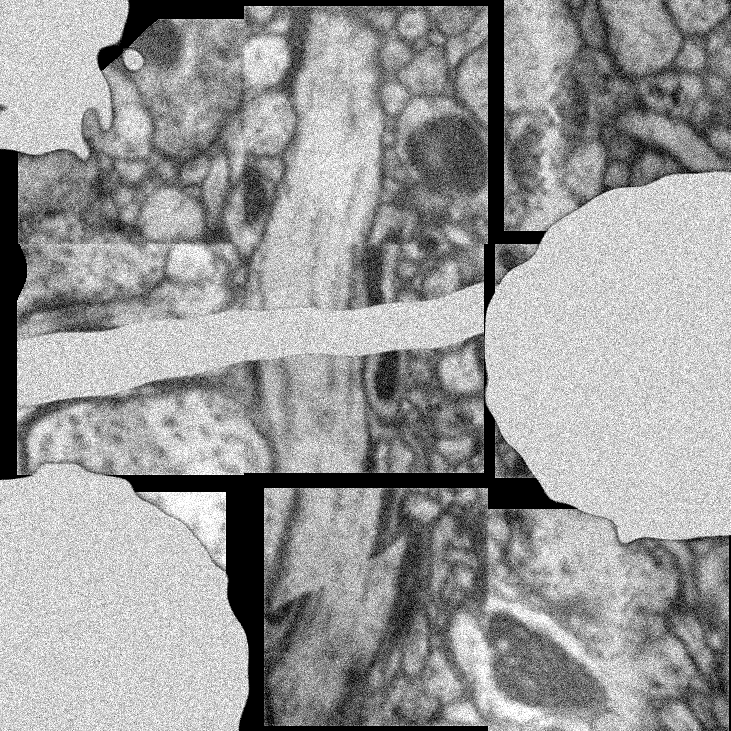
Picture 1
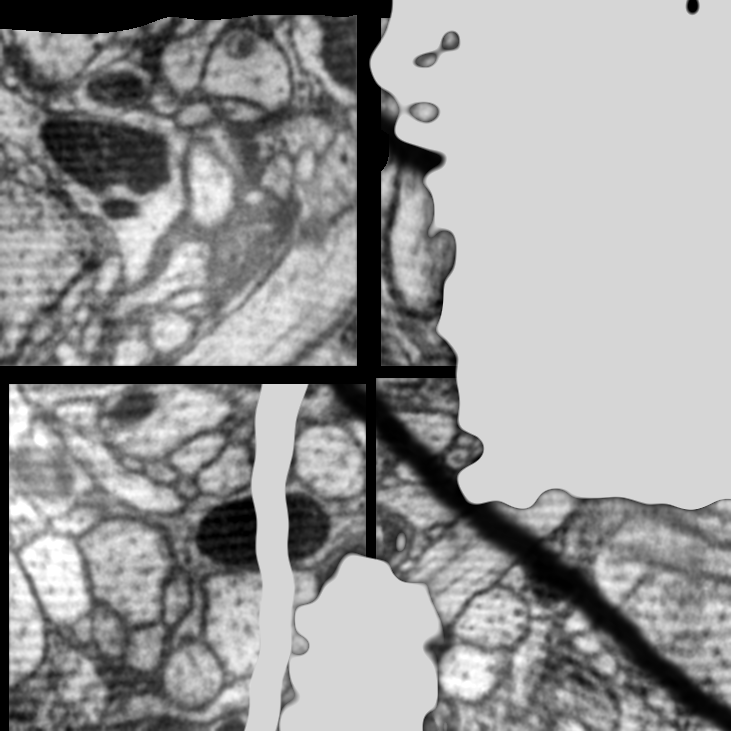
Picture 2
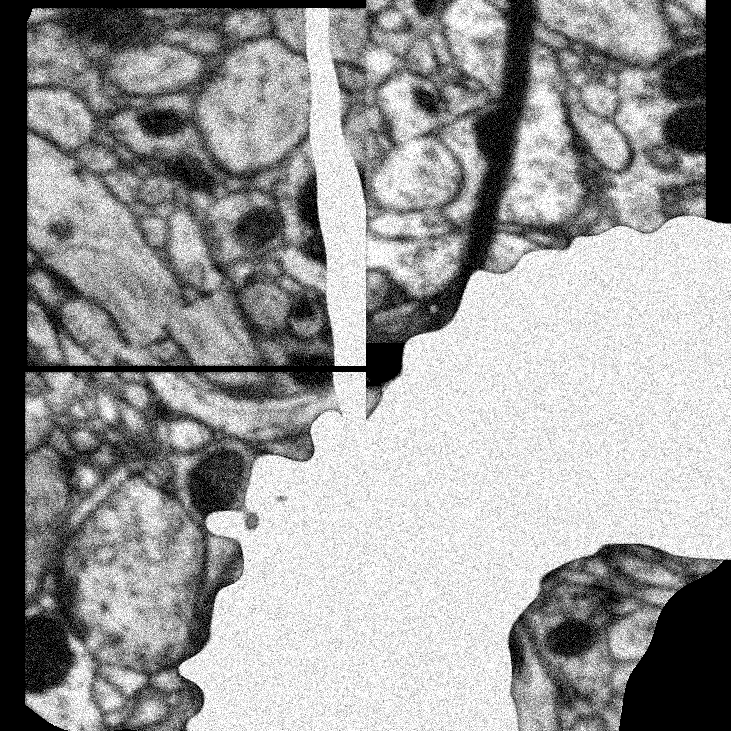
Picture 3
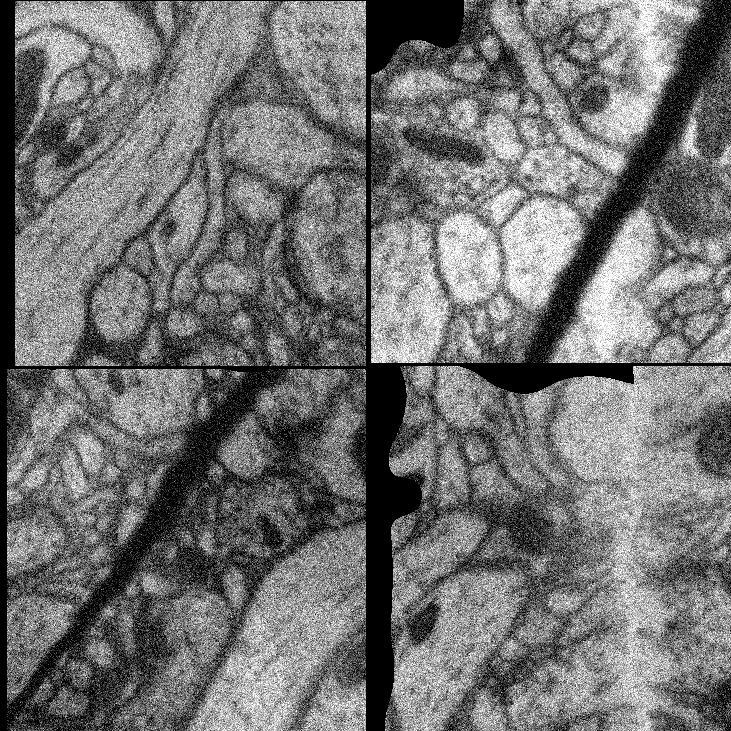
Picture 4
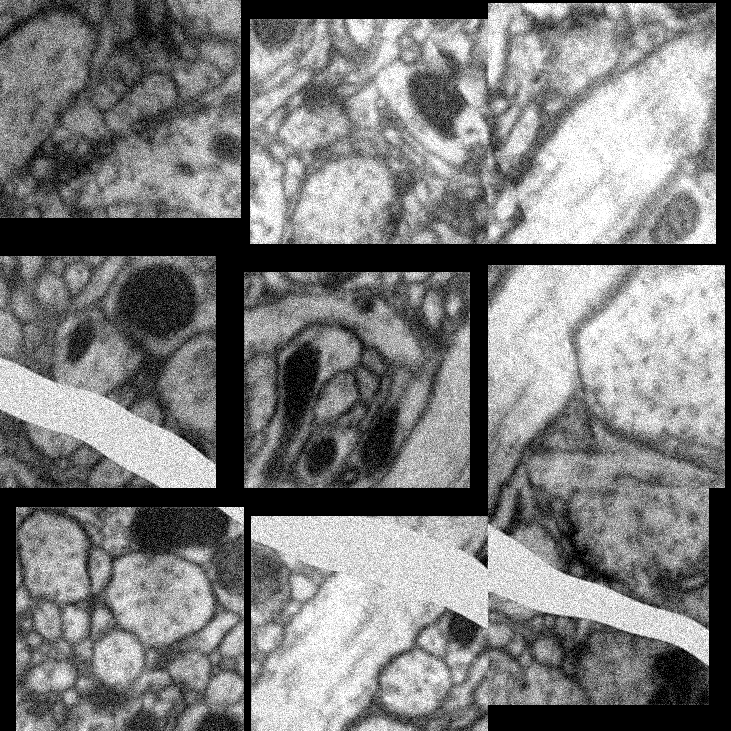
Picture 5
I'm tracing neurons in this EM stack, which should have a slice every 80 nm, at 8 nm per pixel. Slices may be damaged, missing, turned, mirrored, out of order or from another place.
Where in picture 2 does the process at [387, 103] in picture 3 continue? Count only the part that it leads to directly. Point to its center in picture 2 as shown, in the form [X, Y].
[153, 420]

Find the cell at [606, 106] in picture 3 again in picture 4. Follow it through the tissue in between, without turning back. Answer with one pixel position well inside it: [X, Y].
[541, 629]

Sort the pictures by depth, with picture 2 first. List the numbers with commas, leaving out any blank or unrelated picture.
2, 1, 5, 4, 3

